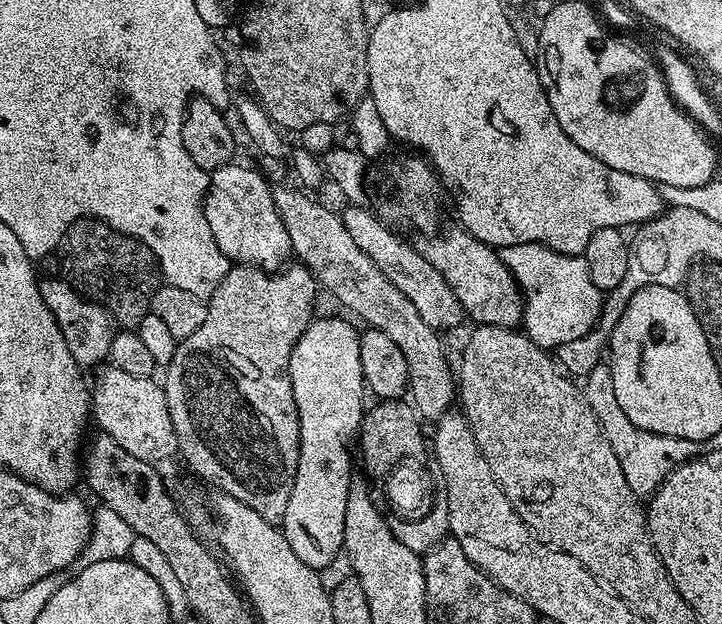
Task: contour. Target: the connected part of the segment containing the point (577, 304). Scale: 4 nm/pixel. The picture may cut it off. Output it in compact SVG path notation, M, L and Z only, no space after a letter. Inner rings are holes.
M515 244L499 249L499 254L524 297L523 331L539 348L558 349L564 342L580 339L596 327L602 293L590 282L583 255L555 252L545 244Z

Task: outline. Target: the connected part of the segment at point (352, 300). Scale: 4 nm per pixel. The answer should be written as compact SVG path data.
M289 186L273 187L272 197L274 206L278 206L278 214L282 218L282 226L286 226L286 234L290 234L290 242L295 259L304 267L312 271L312 277L316 279L317 285L328 292L344 308L349 308L356 316L361 316L365 325L380 328L386 338L391 338L402 350L402 358L406 358L406 370L408 371L408 392L410 393L411 403L417 413L425 421L435 422L453 407L454 401L458 396L458 380L454 375L454 368L448 365L448 356L444 353L444 344L440 341L441 333L437 329L426 326L426 321L418 314L414 302L374 266L374 262L350 238L350 230L346 230L344 217L339 211L331 212L328 208L323 208L316 200L311 200L307 191L299 187L288 188Z

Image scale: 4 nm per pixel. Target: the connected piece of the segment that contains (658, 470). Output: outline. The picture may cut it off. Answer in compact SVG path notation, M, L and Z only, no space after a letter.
M598 363L588 376L583 377L582 391L586 402L594 410L598 418L598 426L602 426L602 434L606 434L606 442L610 442L610 450L614 450L618 458L618 466L622 466L622 474L626 474L626 482L630 490L641 498L651 497L656 487L666 479L680 464L697 459L701 455L701 441L674 438L666 434L654 434L650 430L642 430L626 418L622 406L618 406L618 398L614 395L614 378L607 363Z

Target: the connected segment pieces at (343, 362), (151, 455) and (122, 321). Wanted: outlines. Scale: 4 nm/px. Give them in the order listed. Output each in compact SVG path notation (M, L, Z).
M328 316L325 320L320 318L313 319L312 323L302 334L302 338L298 338L298 342L294 346L294 350L290 356L290 366L288 367L288 378L292 382L292 397L296 403L296 419L298 421L298 431L300 433L300 453L298 454L298 470L294 478L294 490L290 490L290 502L286 502L286 514L282 521L282 531L286 542L290 542L290 550L294 550L294 554L298 554L298 558L302 558L302 562L306 562L306 566L317 570L325 570L336 560L336 555L341 555L344 546L344 523L346 522L346 498L348 497L348 487L352 485L354 473L352 473L352 460L354 464L354 456L348 453L348 439L355 437L360 431L360 421L364 419L366 411L366 403L364 404L364 396L366 397L366 389L364 386L364 375L362 374L362 358L360 357L360 332L352 324L347 324L344 320L339 320L336 316Z
M108 366L104 376L97 378L96 385L91 385L90 416L94 424L100 427L97 429L103 435L114 438L122 450L134 454L134 458L159 465L160 460L168 460L172 455L177 455L178 445L166 394L163 387L154 381L147 376L126 374L126 370Z
M85 218L69 228L59 241L63 279L83 295L104 305L112 319L124 330L139 329L152 299L162 286L160 262L141 240L114 231L103 220Z

